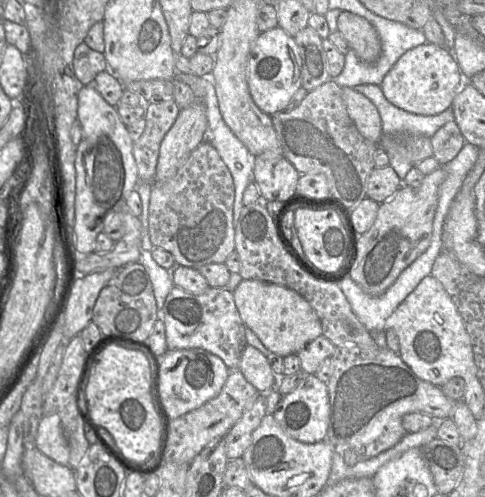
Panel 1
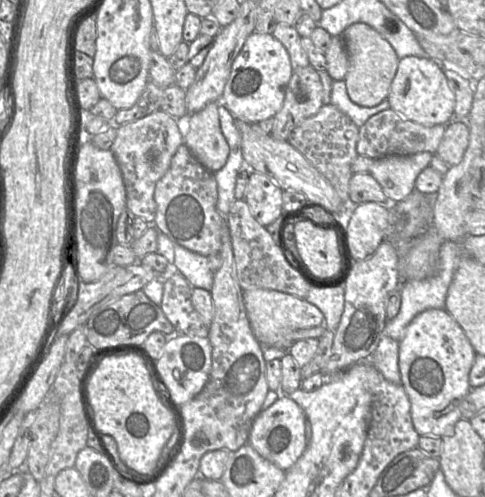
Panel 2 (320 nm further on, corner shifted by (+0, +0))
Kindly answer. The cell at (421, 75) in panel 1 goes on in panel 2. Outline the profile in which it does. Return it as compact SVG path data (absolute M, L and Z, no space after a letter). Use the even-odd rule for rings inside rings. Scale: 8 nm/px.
M407 56L399 59L387 100L390 109L421 125L447 125L454 119L455 95L440 63L431 58Z

